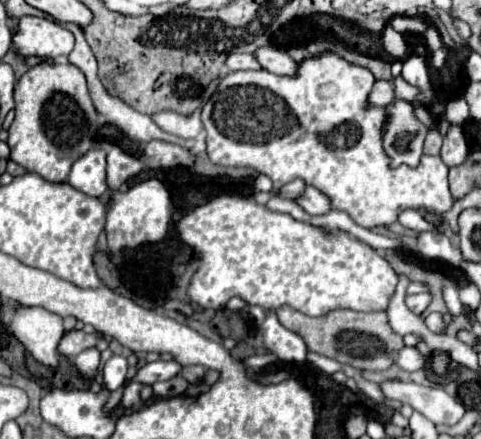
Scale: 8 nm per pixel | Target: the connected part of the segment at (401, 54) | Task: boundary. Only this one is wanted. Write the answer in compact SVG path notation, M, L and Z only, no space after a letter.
M385 25L383 33L381 33L381 41L383 41L383 49L395 59L403 60L407 57L409 46L405 37L401 33L393 31L391 25Z

